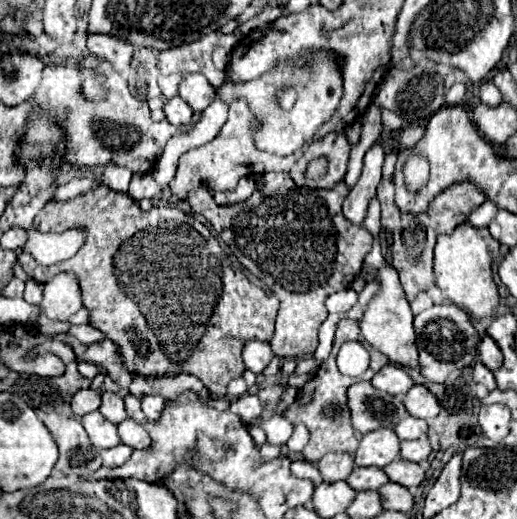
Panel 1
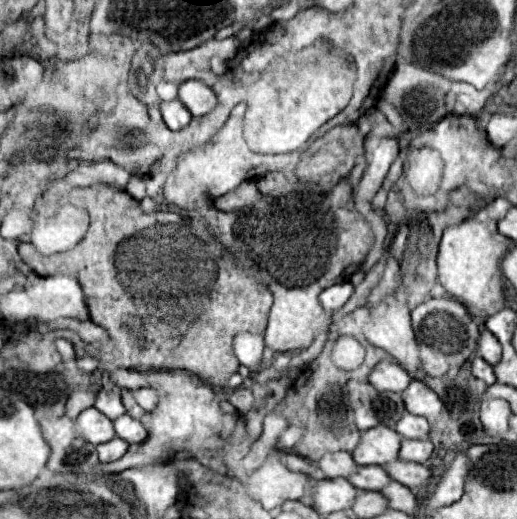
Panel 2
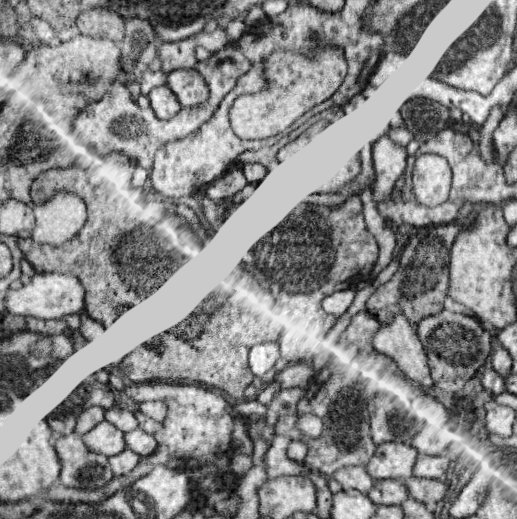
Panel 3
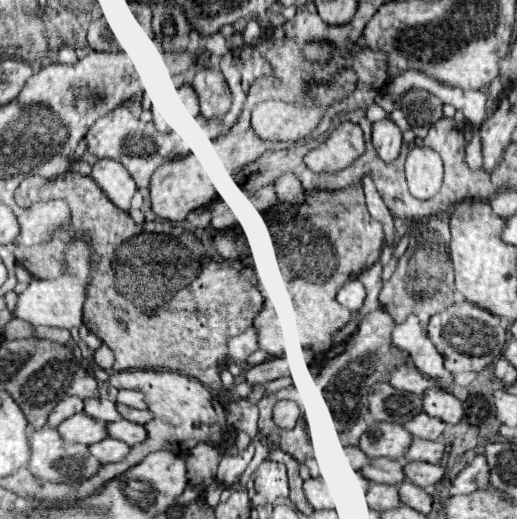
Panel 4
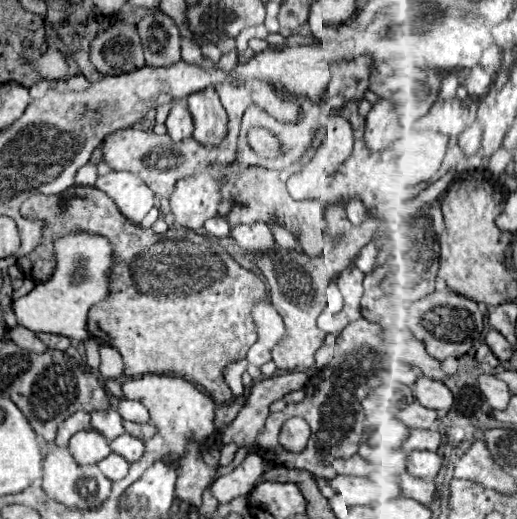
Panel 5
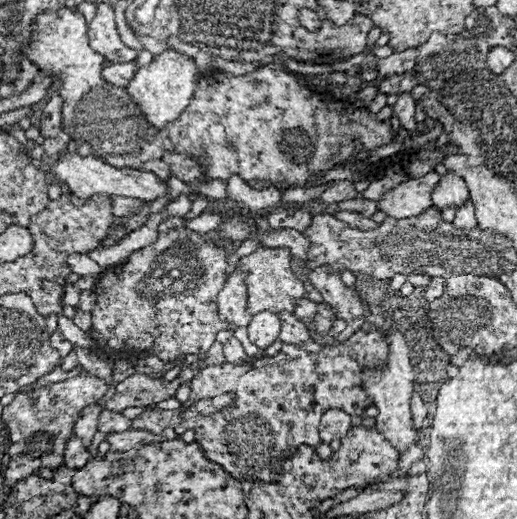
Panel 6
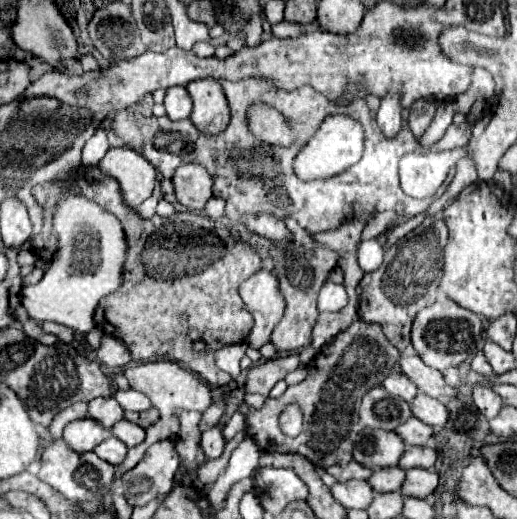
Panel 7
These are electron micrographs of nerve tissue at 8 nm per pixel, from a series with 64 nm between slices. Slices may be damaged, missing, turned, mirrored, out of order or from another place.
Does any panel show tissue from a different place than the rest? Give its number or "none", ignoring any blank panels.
6

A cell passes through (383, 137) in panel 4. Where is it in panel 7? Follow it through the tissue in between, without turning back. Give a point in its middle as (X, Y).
(388, 117)

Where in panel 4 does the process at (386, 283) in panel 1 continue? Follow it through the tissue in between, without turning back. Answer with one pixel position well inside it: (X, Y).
(409, 338)

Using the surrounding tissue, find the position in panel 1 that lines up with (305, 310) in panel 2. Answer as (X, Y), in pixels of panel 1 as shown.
(311, 316)

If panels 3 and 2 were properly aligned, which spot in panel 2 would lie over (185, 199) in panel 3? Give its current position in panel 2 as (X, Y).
(198, 212)

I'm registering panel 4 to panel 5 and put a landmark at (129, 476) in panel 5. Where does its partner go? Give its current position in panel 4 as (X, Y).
(130, 459)

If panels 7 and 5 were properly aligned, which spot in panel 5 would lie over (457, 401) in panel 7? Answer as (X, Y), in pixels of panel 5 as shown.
(462, 388)

